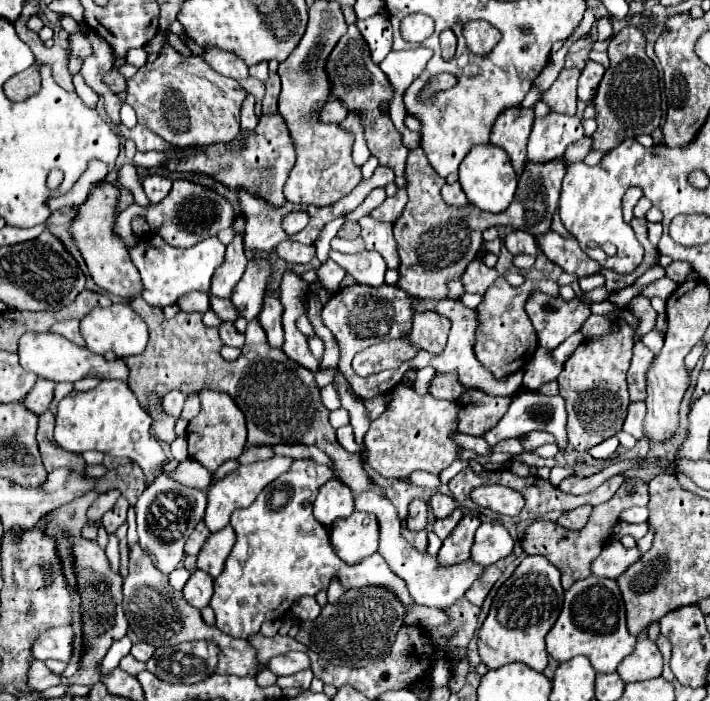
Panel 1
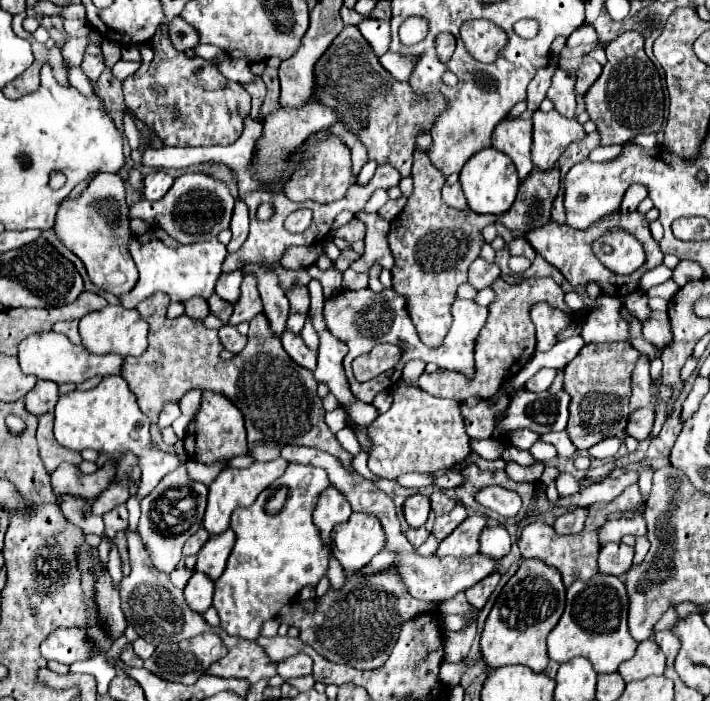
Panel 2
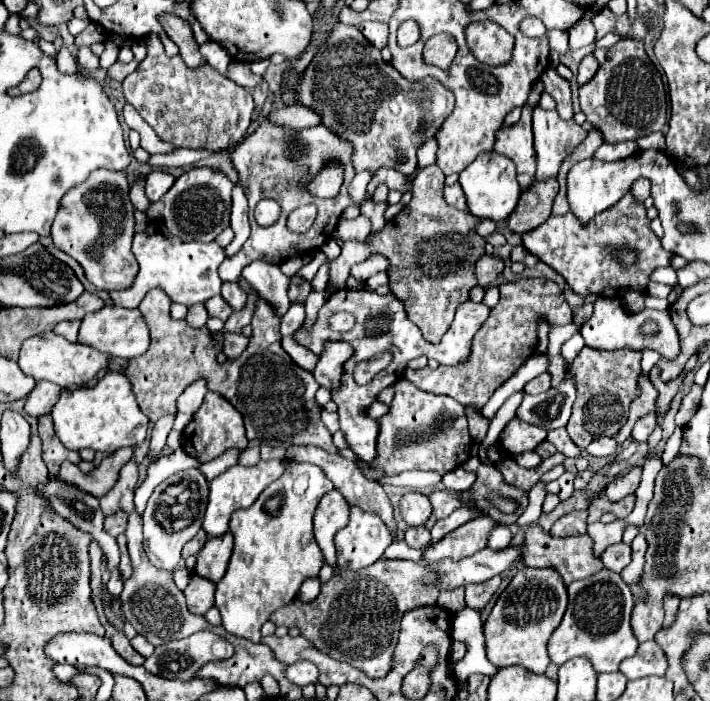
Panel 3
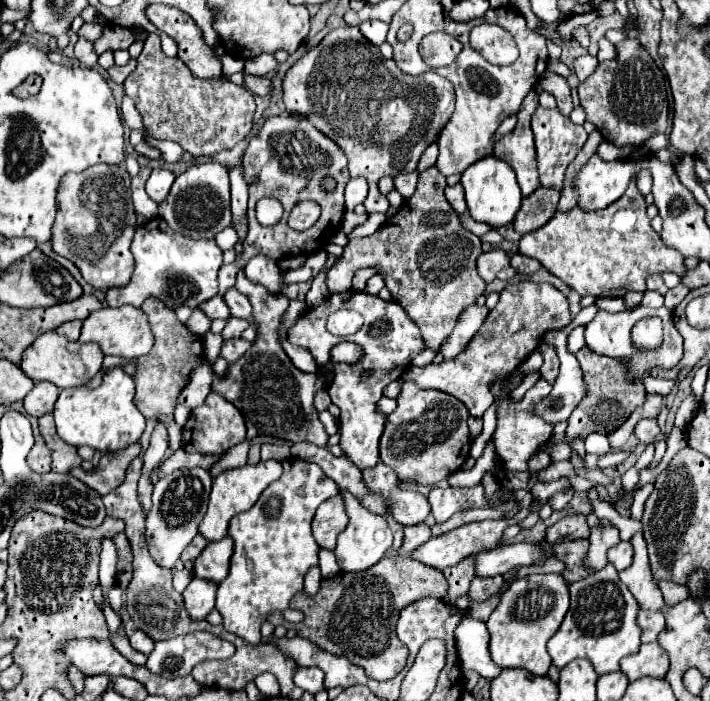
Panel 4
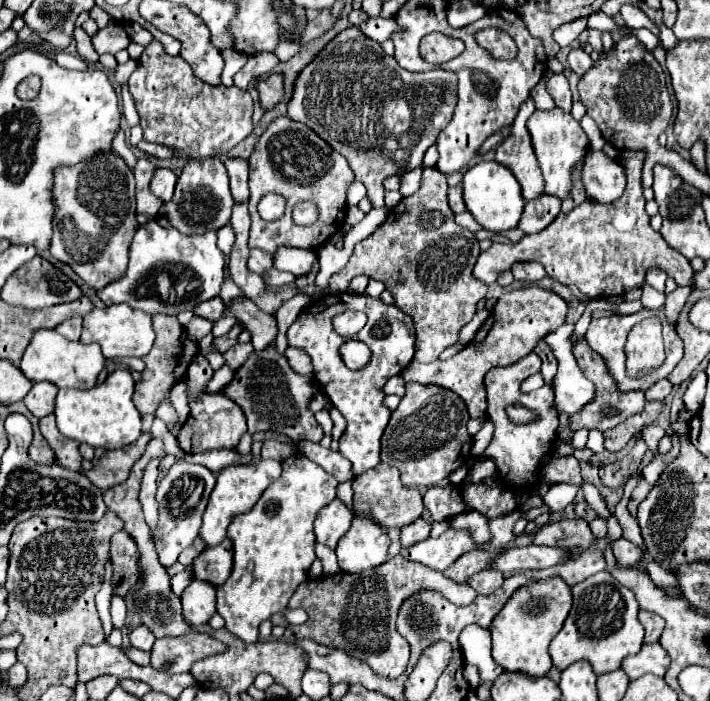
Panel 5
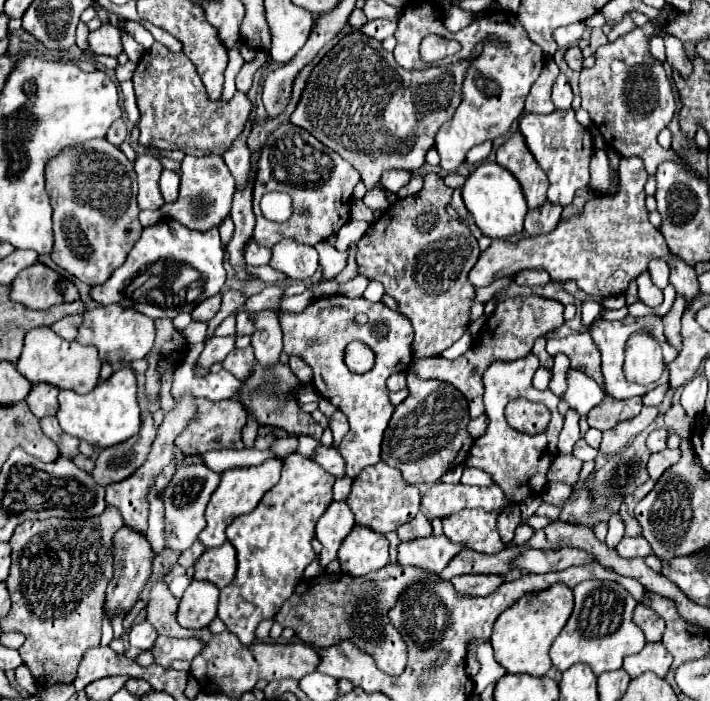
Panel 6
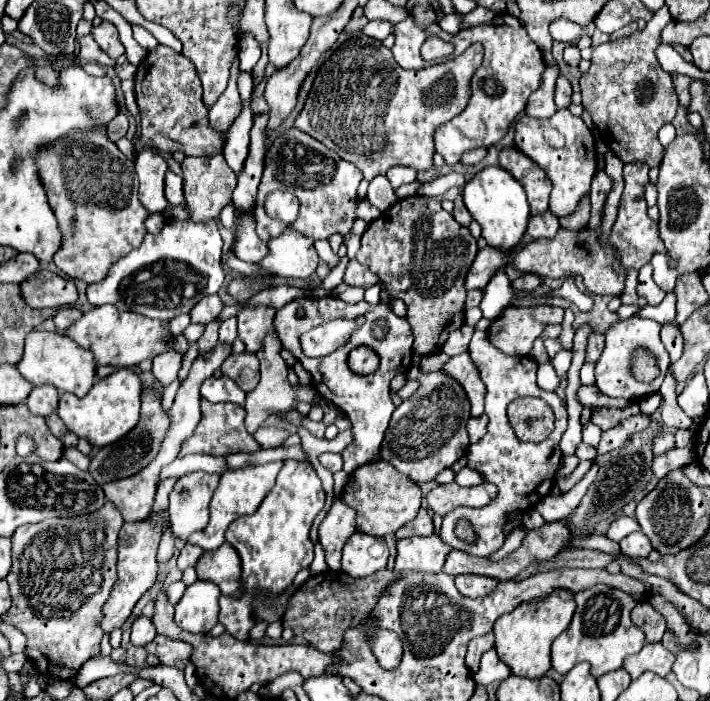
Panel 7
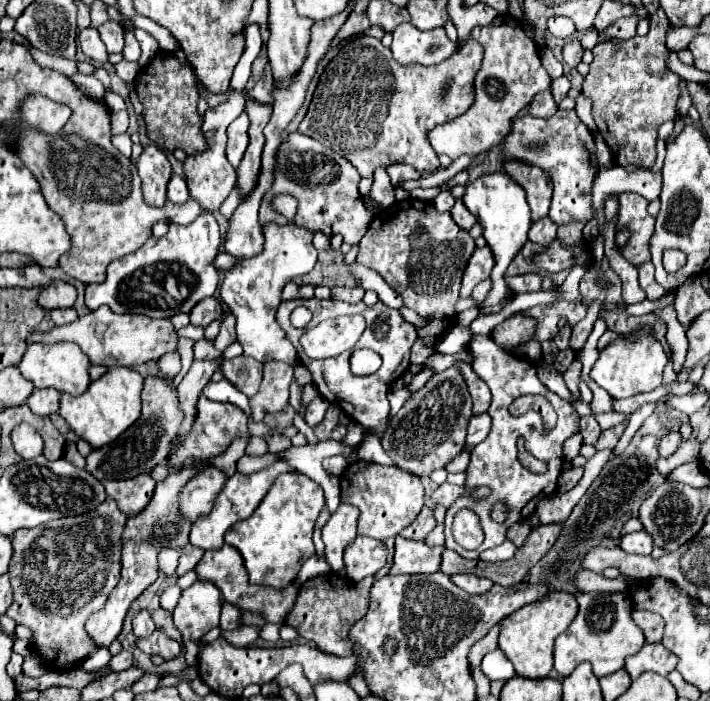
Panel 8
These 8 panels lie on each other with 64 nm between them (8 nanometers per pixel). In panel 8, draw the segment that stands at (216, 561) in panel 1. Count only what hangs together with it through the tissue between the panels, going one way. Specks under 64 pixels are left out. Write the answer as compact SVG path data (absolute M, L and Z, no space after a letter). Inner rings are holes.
M224 544L218 550L206 550L202 560L198 562L198 566L194 570L198 574L198 580L206 580L206 582L216 584L226 602L236 604L236 606L240 606L248 612L259 612L266 622L282 624L284 616L290 612L290 608L294 604L294 598L296 598L296 592L298 592L296 584L290 584L284 590L272 590L272 588L260 588L260 586L248 584L248 574L246 574L246 568L244 568L244 560L242 560L240 552L236 548L232 548L230 544Z

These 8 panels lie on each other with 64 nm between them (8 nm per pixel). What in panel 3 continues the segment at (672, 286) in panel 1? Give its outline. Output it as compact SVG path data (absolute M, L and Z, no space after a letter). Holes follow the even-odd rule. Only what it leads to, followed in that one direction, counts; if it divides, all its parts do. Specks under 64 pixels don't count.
M650 281L648 283L646 292L648 295L651 296L655 296L659 298L667 298L670 292L672 291L672 289L673 286Z

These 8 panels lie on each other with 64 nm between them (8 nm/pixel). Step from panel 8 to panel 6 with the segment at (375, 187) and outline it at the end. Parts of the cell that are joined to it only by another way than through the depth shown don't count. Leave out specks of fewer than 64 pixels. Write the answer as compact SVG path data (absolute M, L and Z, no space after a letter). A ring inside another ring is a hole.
M376 188L376 190L366 192L366 196L364 196L364 200L362 200L362 202L364 202L370 210L386 210L386 208L388 208L384 188Z

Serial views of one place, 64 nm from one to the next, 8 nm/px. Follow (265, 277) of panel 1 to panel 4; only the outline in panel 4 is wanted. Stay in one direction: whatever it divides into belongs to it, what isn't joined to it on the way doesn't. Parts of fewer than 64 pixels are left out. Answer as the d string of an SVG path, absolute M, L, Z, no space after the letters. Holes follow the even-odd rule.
M230 318L230 320L226 322L226 328L222 330L222 336L224 336L224 340L228 340L228 338L238 338L238 336L242 334L242 330L246 330L248 326L250 326L248 320Z

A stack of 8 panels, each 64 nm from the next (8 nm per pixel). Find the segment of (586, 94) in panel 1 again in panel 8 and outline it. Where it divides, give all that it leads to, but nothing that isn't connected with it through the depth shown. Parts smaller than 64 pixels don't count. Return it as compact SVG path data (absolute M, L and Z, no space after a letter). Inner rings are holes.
M570 40L570 42L566 42L566 44L564 44L564 50L562 50L564 62L566 62L568 66L576 68L576 66L580 64L580 60L582 60L582 52L584 52L584 48L580 46L578 40Z

